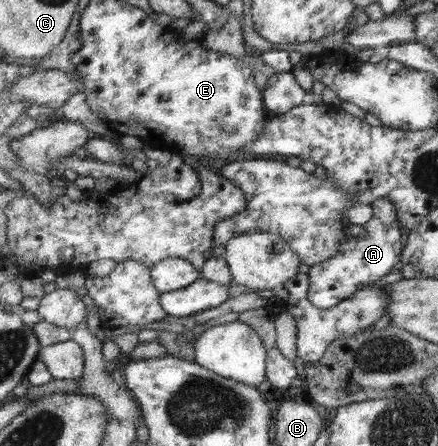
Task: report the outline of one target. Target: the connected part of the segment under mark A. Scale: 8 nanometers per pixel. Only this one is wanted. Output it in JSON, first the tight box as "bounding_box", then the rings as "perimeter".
{"bounding_box":[309,198,405,309],"perimeter":[[[378,198],[372,203],[372,217],[363,225],[364,233],[356,239],[341,243],[341,249],[332,258],[313,265],[309,275],[309,300],[318,307],[330,309],[342,300],[355,295],[356,291],[366,288],[370,283],[380,281],[398,267],[403,256],[405,243],[402,243],[403,225],[396,213],[395,205],[387,198]]]}

